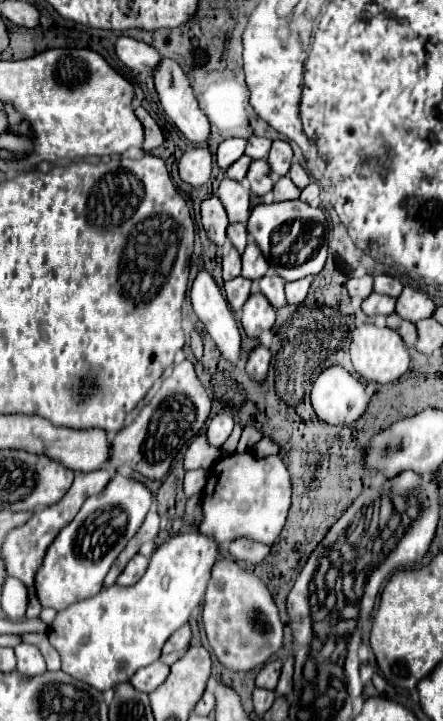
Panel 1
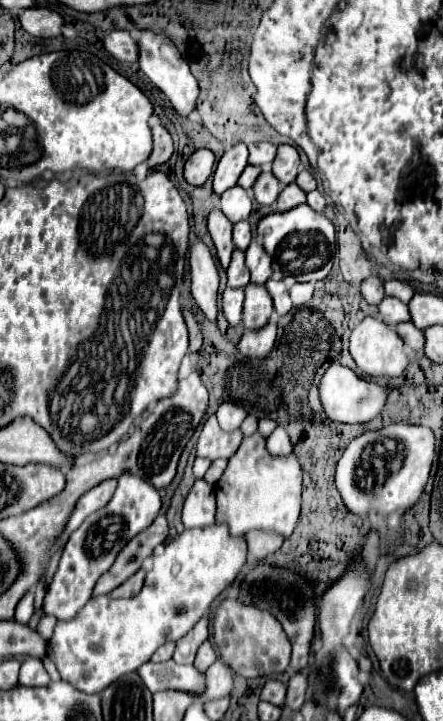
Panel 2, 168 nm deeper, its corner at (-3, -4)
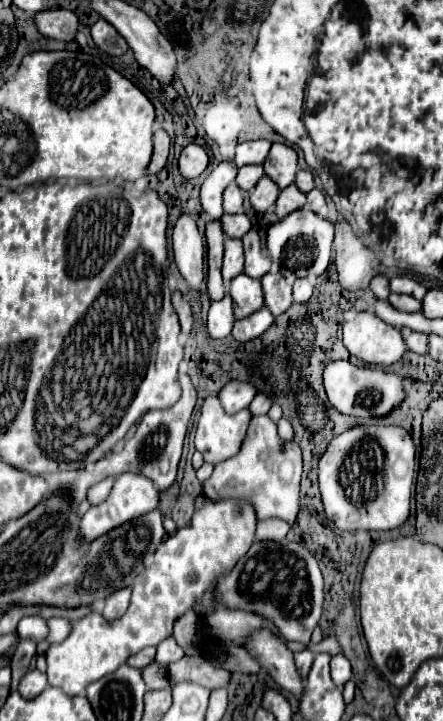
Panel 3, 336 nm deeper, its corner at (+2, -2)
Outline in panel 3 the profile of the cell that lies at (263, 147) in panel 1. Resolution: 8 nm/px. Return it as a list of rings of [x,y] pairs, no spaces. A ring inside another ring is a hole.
[[[260,139],[260,141],[244,141],[236,147],[236,157],[234,157],[234,163],[236,167],[242,167],[242,165],[252,165],[252,163],[264,163],[266,157],[268,157],[268,151],[270,151],[270,141],[266,139]]]

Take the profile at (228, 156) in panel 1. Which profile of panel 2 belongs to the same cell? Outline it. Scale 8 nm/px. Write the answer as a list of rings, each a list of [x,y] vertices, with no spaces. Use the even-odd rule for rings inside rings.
[[[237,143],[217,163],[217,169],[213,175],[213,193],[221,195],[229,187],[237,185],[237,179],[247,165],[249,165],[247,163],[247,147],[243,143]]]

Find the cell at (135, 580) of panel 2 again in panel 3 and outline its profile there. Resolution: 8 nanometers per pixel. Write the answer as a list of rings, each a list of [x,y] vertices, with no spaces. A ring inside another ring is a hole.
[[[124,587],[124,589],[118,589],[118,591],[114,591],[112,595],[106,597],[104,609],[102,609],[106,619],[116,619],[116,617],[120,617],[128,609],[130,591],[132,591],[132,587]]]

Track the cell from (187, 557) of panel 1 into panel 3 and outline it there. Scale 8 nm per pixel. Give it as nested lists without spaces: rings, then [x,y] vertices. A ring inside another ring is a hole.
[[[232,499],[218,501],[218,503],[206,501],[206,505],[200,511],[194,513],[190,525],[178,529],[172,537],[168,537],[166,541],[162,541],[158,545],[152,563],[134,579],[130,607],[120,619],[112,619],[112,621],[104,619],[104,615],[100,611],[92,609],[84,617],[70,621],[70,627],[72,627],[70,635],[62,643],[50,645],[50,649],[46,651],[48,683],[52,687],[64,689],[68,695],[80,695],[80,693],[86,691],[86,687],[90,683],[94,683],[96,679],[116,671],[122,663],[128,661],[130,655],[142,651],[148,645],[158,645],[160,641],[170,637],[172,631],[174,631],[176,619],[180,615],[184,615],[184,611],[192,609],[204,597],[204,593],[220,577],[228,575],[228,571],[232,571],[232,567],[240,561],[240,557],[246,555],[246,551],[250,549],[250,545],[254,541],[254,531],[256,531],[256,515],[254,515],[254,509],[248,503],[238,505]]]

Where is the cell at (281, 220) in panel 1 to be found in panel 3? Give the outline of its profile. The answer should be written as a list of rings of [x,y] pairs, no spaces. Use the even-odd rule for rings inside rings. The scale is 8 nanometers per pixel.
[[[304,207],[272,223],[266,231],[266,247],[270,259],[274,267],[278,267],[278,271],[288,279],[322,275],[330,261],[332,239],[334,239],[334,225],[328,219],[322,219],[314,211],[308,211]]]

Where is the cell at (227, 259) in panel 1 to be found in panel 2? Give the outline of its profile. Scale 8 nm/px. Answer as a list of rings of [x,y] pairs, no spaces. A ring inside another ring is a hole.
[[[235,249],[231,265],[227,269],[227,287],[245,287],[249,285],[249,269],[245,265],[245,253]]]

